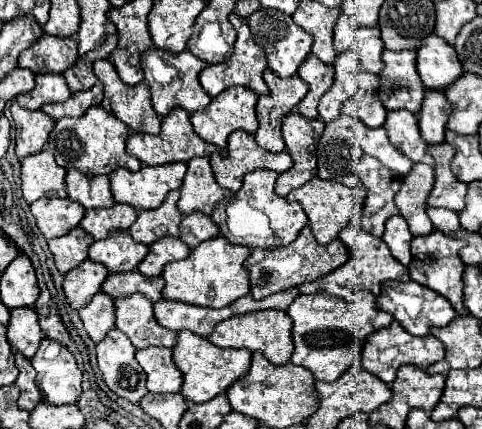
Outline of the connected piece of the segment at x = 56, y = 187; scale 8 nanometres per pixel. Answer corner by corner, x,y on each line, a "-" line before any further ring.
48,150
30,154
20,160
22,164
22,194
28,204
38,198
66,198
64,176
66,170
54,162
54,156

